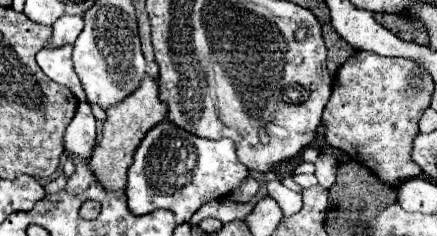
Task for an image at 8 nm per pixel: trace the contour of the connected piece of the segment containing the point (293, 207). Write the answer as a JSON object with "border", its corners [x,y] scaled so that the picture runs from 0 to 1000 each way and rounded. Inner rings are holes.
{"border":[[[627,763],[627,771],[613,771],[613,822],[618,839],[627,839],[636,856],[636,873],[645,881],[650,907],[673,907],[686,890],[689,822],[682,814],[668,814],[664,797],[654,797],[645,771]]]}

